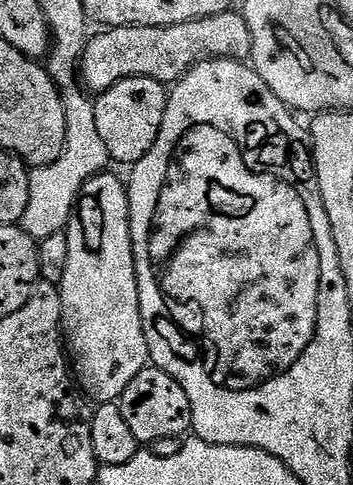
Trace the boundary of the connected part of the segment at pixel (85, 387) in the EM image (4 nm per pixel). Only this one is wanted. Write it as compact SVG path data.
M112 171L99 173L97 177L92 177L84 185L84 191L77 201L72 218L68 221L66 230L68 234L68 242L70 243L70 260L66 263L66 275L62 275L62 283L58 286L60 290L60 298L62 299L62 337L66 342L66 353L70 358L71 368L74 370L75 380L78 382L79 388L93 402L96 403L116 403L119 402L121 395L126 391L126 387L130 387L130 383L134 383L134 379L149 364L148 344L146 343L146 335L142 327L142 319L140 318L140 300L138 299L138 283L136 282L136 256L132 250L132 236L130 235L130 219L128 218L128 186L123 180L112 174Z

